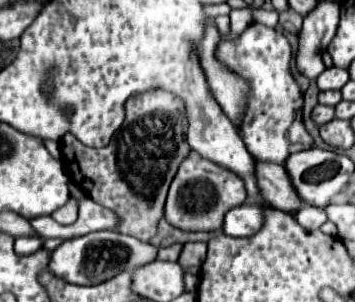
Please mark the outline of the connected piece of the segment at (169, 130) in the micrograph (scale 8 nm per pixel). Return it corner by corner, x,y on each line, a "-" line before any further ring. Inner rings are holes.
151,91
127,101
125,121
107,147
91,149
79,145
77,139
67,133
67,137
61,139
61,153
71,181
95,203
111,209
119,217
117,231
125,231
141,241
151,241
157,233
157,223
163,217
169,183
181,161
189,155
185,127
183,103
171,93

